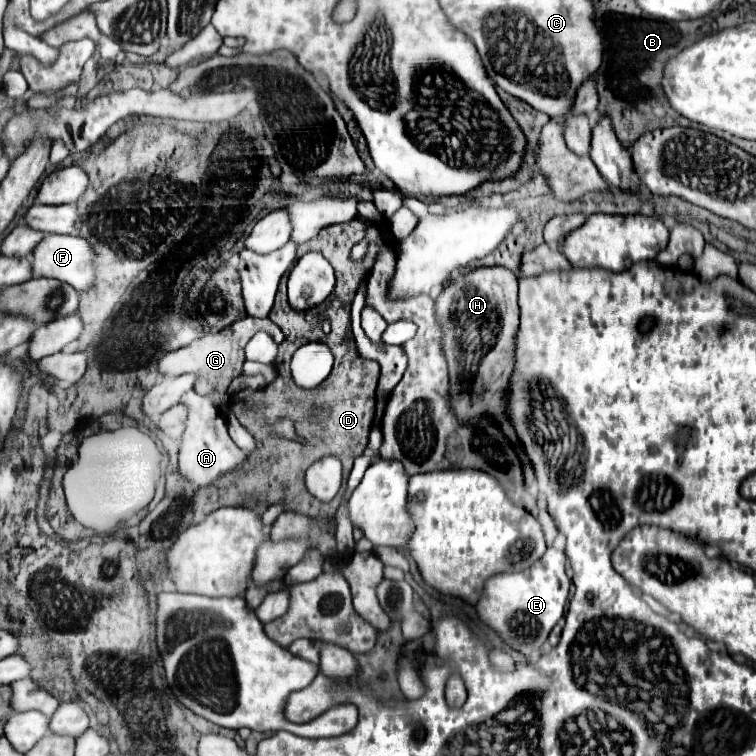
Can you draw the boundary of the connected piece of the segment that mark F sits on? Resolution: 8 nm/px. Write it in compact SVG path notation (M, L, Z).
M48 234L34 250L34 272L88 292L92 290L92 258L92 248L84 238Z

